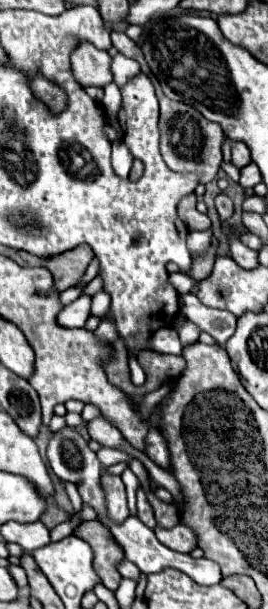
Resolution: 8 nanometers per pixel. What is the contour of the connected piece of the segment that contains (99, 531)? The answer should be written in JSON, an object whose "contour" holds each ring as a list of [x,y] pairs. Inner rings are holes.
{"contour":[[[90,520],[80,522],[74,534],[86,540],[94,550],[94,570],[100,576],[102,584],[110,590],[116,590],[122,580],[118,564],[120,560],[124,560],[124,550],[118,546],[110,531],[98,520]]]}

